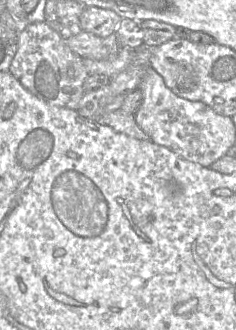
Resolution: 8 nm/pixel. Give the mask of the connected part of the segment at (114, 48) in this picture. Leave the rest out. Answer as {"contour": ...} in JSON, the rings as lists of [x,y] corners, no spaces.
{"contour":[[[81,31],[79,34],[66,39],[66,44],[75,54],[92,60],[104,60],[116,56],[122,48],[115,35],[99,37],[89,32]]]}

